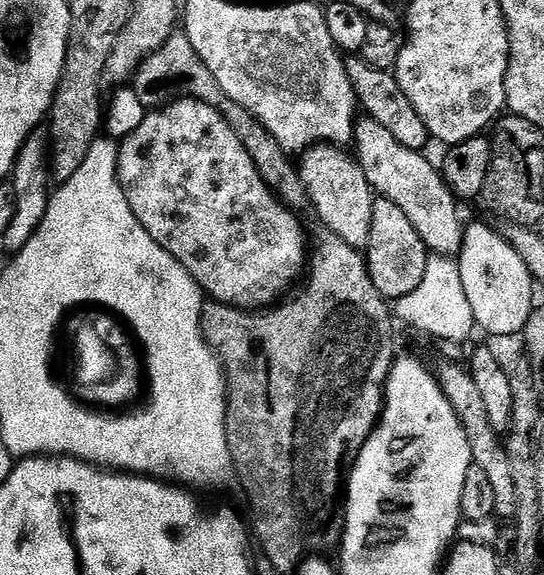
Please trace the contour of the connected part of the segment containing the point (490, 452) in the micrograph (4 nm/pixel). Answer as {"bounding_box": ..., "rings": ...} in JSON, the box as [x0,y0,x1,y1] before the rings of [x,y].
{"bounding_box":[435,361,517,520],"rings":[[[445,361],[438,369],[435,369],[435,378],[441,390],[447,395],[448,402],[451,403],[451,407],[464,429],[464,434],[467,435],[474,464],[482,467],[483,471],[487,473],[487,479],[490,480],[491,487],[494,488],[495,515],[500,520],[514,520],[517,513],[517,497],[511,463],[506,453],[504,440],[488,422],[484,400],[481,398],[480,390],[477,390],[475,379],[471,378],[469,371],[462,364],[459,366],[451,361]]]}

